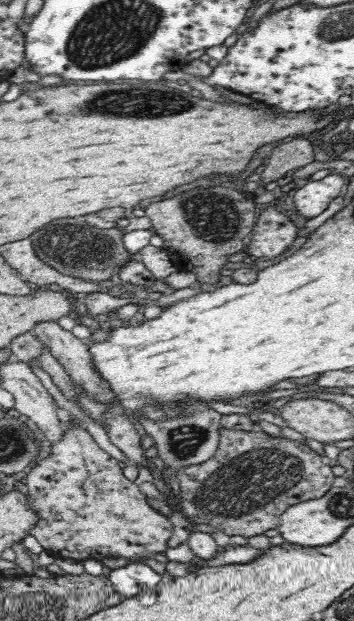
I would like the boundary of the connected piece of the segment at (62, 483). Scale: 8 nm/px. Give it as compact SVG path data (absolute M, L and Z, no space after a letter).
M74 425L66 428L62 440L52 446L52 454L48 458L37 461L26 476L28 485L27 508L37 514L36 524L29 535L36 538L42 548L54 558L73 558L86 561L87 558L102 559L103 557L150 558L152 554L165 553L167 543L173 534L171 520L158 514L148 505L148 500L134 482L130 482L120 469L118 461L100 449L92 436Z

